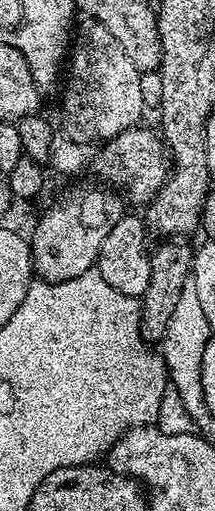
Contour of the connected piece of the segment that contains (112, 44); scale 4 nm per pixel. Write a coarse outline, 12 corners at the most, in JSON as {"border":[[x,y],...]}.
{"border":[[96,19],[73,31],[61,129],[101,144],[144,115],[134,65]]}

